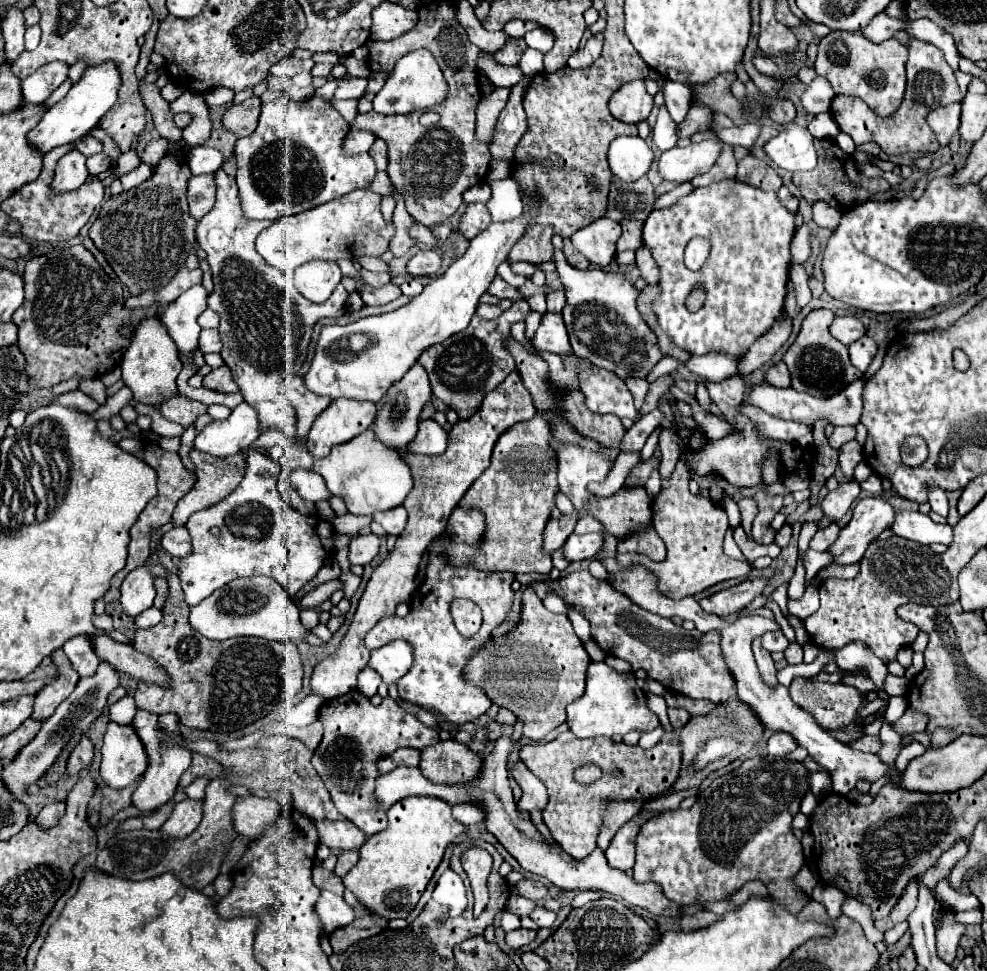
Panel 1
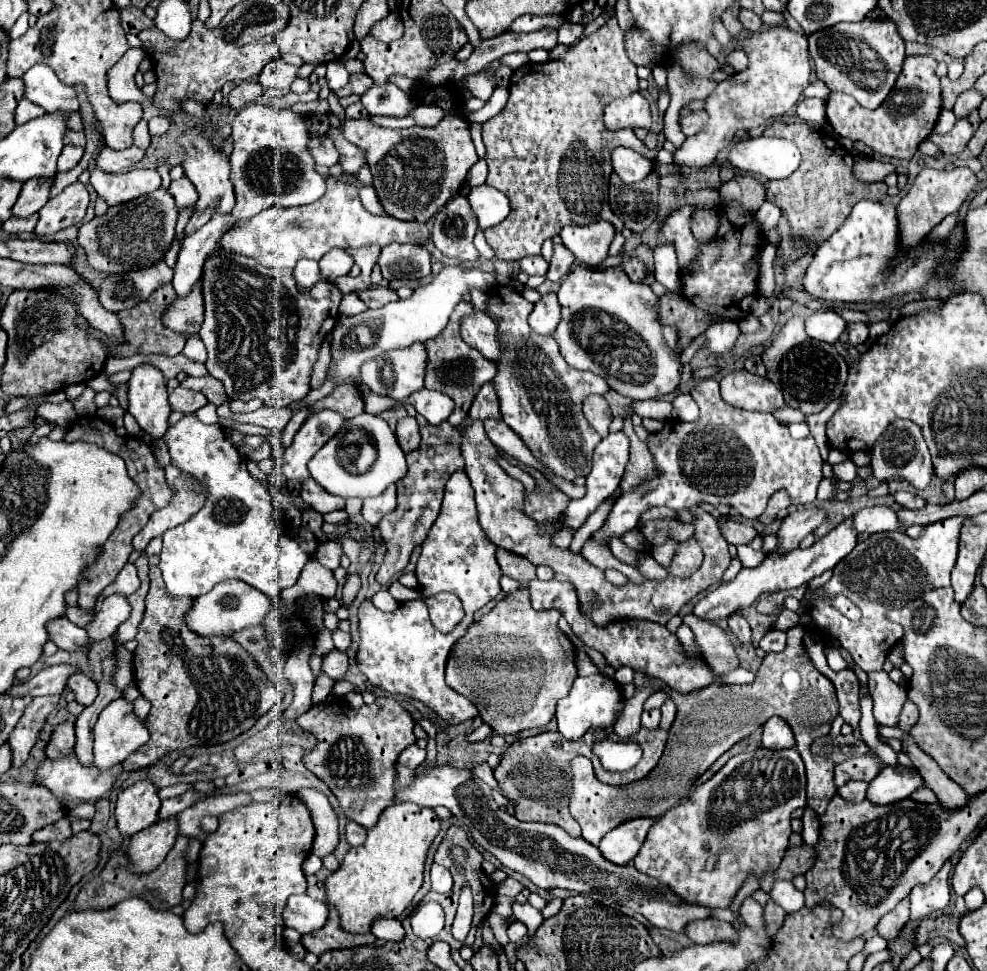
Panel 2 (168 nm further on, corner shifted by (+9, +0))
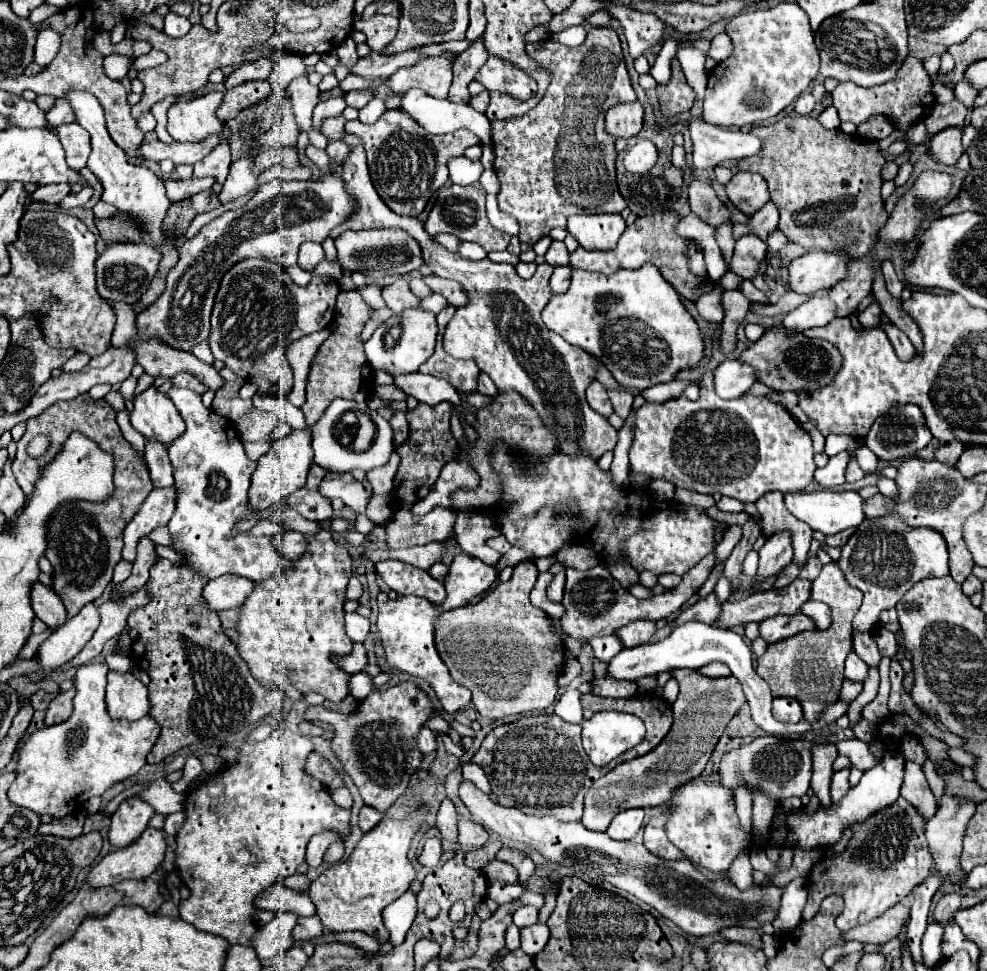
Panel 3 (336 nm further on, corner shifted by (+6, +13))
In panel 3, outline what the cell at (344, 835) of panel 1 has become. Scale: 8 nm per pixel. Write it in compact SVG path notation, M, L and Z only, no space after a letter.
M362 806L360 818L358 818L358 826L360 826L362 832L368 832L368 830L372 830L380 822L380 818L382 818L382 814L378 810L374 810L370 806Z

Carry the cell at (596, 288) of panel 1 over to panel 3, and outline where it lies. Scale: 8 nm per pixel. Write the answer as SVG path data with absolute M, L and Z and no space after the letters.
M644 264L638 270L622 268L608 276L600 272L584 272L582 268L572 266L572 284L568 292L552 296L542 312L542 320L566 342L580 346L582 350L598 358L600 364L606 366L622 386L636 386L640 390L646 390L650 386L670 382L680 370L692 368L704 356L702 332L696 320L684 308L678 292L662 278L660 270L654 264Z

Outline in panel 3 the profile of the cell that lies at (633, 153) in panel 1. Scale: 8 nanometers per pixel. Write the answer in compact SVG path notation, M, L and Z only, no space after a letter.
M640 140L638 144L634 144L626 156L624 156L624 166L628 172L634 174L644 174L648 172L658 160L658 150L650 140Z

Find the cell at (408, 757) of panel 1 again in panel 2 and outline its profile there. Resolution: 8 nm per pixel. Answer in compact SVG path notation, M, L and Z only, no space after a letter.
M411 745L407 747L401 755L399 755L399 763L409 767L409 769L417 769L421 763L425 761L425 749L417 747L417 745Z

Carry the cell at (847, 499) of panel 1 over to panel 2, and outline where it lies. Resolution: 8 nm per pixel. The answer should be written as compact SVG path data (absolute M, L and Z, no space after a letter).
M801 507L801 509L789 513L777 531L779 545L775 551L789 553L789 551L797 549L799 541L805 535L809 535L815 527L819 527L823 521L825 521L825 511L817 509L817 507Z

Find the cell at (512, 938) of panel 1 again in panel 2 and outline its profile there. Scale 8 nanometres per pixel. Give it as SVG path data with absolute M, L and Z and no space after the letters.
M515 921L515 923L511 923L511 925L507 927L507 935L509 935L509 939L511 939L513 943L521 943L523 937L527 935L527 927L525 927L521 921Z

